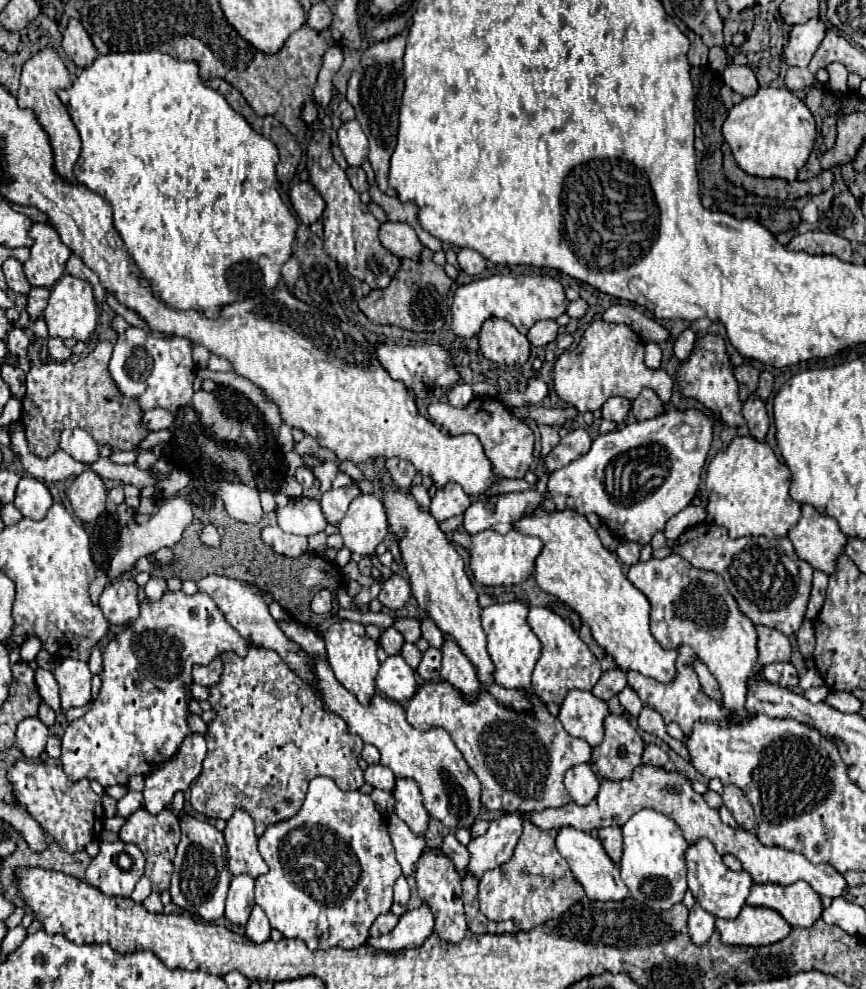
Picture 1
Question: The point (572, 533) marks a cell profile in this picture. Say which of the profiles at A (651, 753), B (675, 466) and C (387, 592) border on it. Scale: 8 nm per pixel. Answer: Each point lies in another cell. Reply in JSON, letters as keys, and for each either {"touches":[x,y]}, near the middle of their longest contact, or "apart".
{"A":"apart","B":{"touches":[571,507]},"C":"apart"}

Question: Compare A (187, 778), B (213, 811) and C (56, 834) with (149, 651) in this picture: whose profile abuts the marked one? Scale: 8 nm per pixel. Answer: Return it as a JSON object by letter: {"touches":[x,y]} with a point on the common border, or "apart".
{"A":{"touches":[171,756]},"B":{"touches":[235,652]},"C":{"touches":[68,775]}}

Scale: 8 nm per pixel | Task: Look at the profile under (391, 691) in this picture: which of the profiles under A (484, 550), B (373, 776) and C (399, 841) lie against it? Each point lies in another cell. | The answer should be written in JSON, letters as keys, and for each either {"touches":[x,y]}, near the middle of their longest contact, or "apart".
{"A":"apart","B":"apart","C":"apart"}

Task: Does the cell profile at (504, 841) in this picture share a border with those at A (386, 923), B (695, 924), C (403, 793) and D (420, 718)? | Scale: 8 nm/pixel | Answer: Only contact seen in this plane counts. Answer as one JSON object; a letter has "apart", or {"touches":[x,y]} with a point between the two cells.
{"A":"apart","B":"apart","C":"apart","D":{"touches":[516,811]}}

